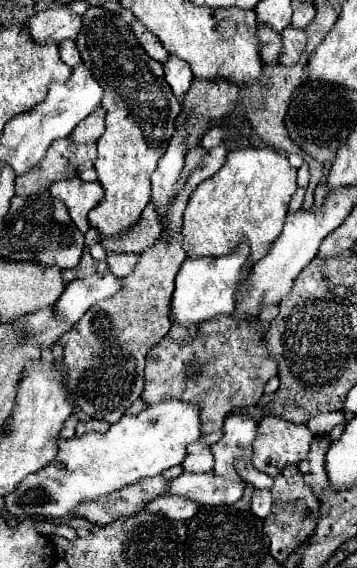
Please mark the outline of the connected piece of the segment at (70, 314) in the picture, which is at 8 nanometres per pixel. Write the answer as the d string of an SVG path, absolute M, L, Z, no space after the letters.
M111 272L77 278L67 284L65 292L55 302L55 314L65 322L75 324L95 302L113 296L115 292L119 292L119 288L121 282Z

